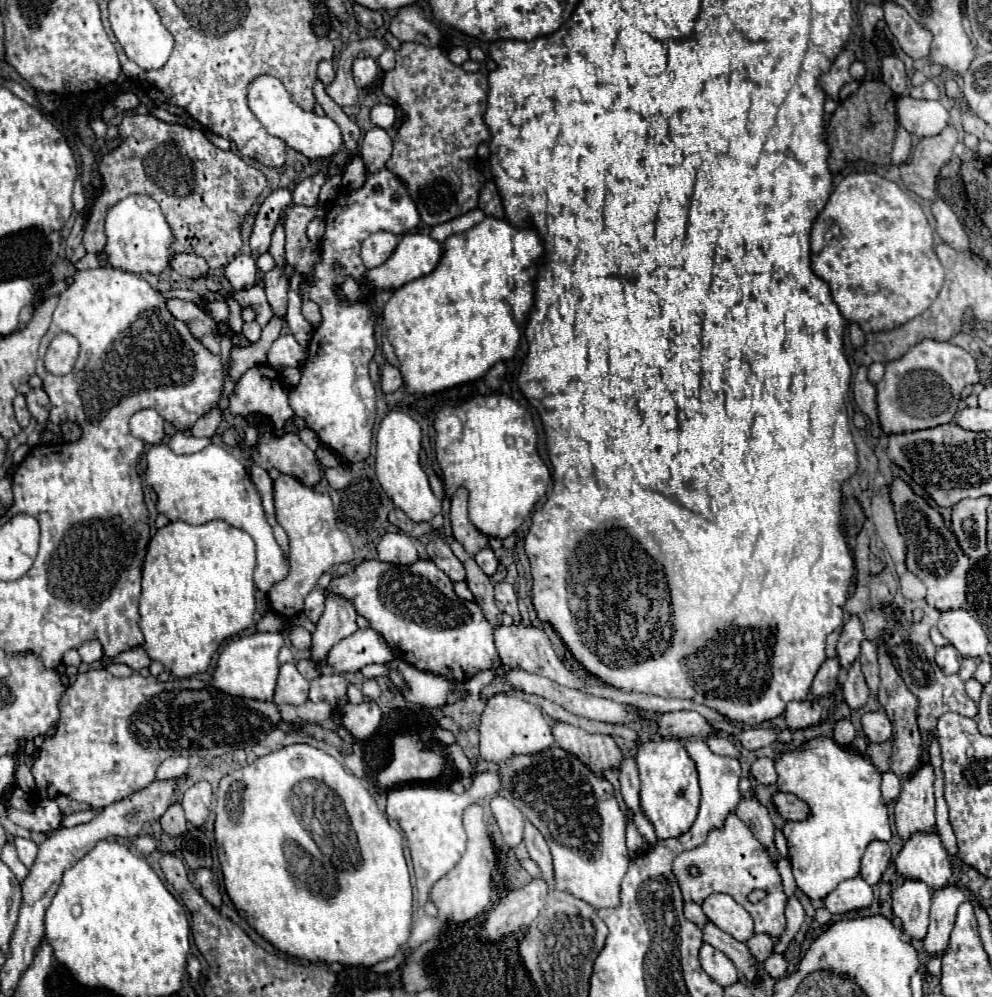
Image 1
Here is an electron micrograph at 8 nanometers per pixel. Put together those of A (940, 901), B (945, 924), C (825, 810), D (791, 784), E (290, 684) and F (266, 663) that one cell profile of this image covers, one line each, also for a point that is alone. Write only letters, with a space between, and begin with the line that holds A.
A B
C D
E
F

